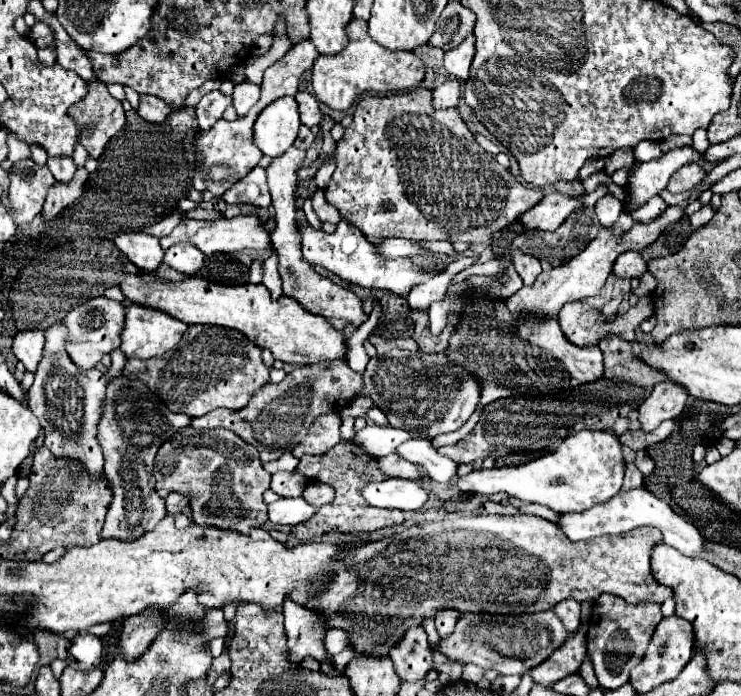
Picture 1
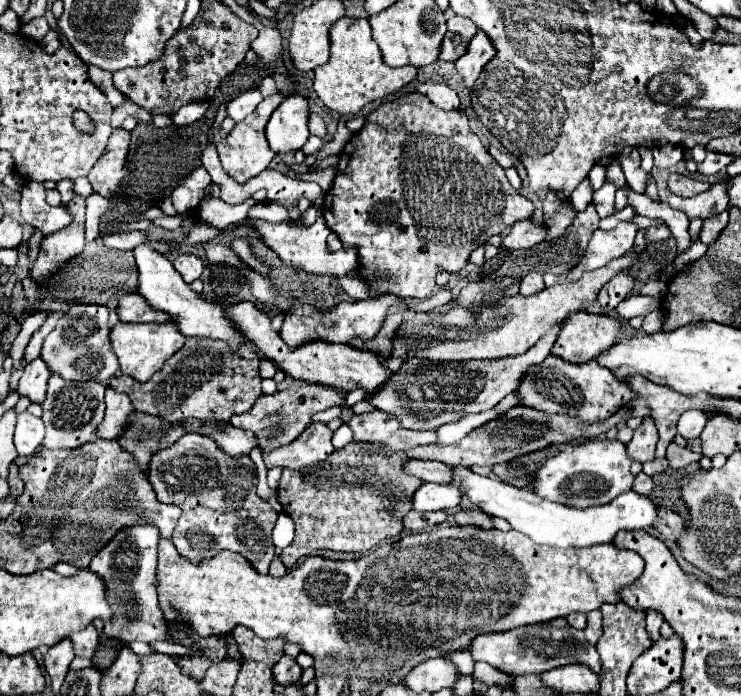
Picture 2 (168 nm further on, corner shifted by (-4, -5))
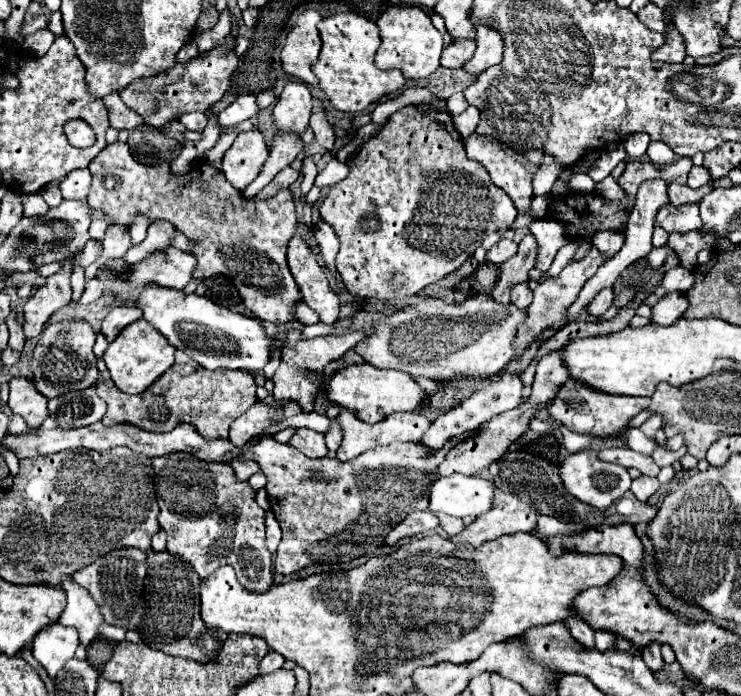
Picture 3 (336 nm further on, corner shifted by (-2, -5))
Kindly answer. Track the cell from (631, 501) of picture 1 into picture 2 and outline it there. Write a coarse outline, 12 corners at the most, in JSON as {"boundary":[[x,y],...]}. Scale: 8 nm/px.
{"boundary":[[453,466],[461,492],[537,544],[587,548],[651,530],[633,490],[577,510]]}

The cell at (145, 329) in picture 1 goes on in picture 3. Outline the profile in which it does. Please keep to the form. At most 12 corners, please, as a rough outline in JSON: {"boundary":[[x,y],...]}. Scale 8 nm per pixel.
{"boundary":[[147,320],[129,324],[103,360],[125,394],[145,392],[175,348]]}

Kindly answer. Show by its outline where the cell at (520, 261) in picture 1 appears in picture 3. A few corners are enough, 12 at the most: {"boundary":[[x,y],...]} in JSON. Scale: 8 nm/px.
{"boundary":[[517,284],[511,290],[511,302],[517,308],[531,304],[533,292],[527,284]]}

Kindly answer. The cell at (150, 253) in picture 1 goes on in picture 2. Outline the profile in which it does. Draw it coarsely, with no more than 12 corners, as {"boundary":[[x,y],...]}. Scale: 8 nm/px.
{"boundary":[[149,244],[133,250],[139,294],[185,336],[245,342]]}

